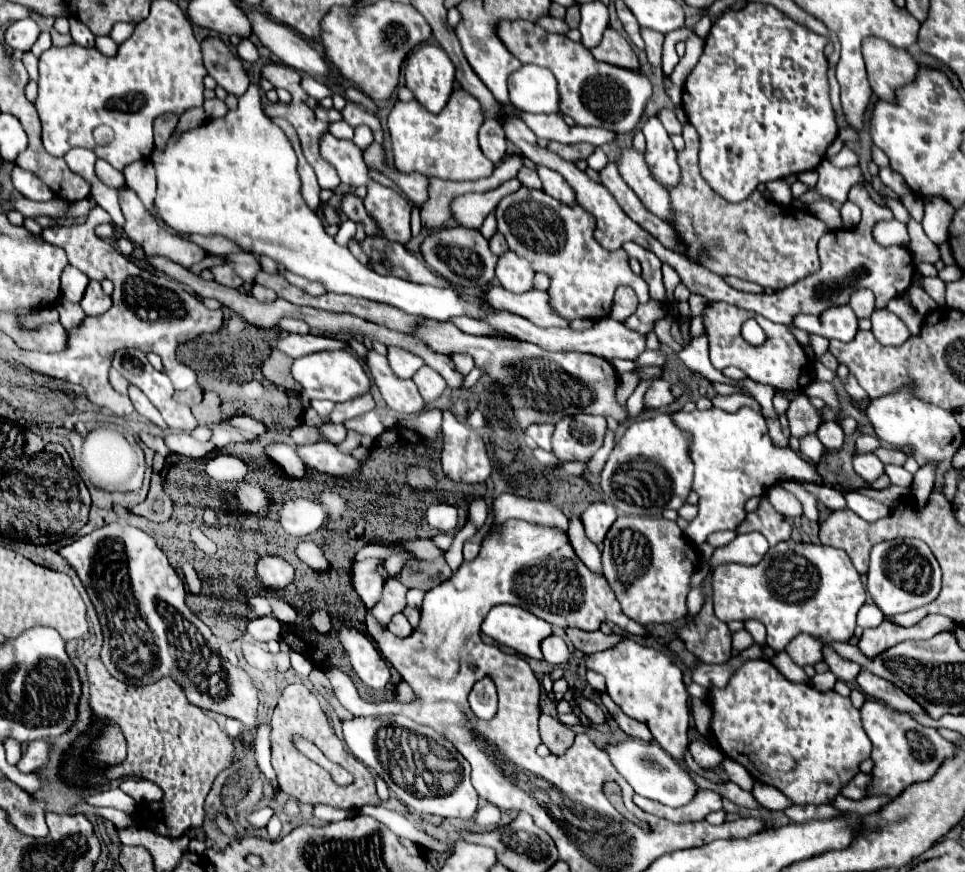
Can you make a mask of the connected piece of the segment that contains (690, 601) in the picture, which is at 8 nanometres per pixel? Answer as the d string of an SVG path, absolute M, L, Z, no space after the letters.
M701 586L689 592L689 596L687 596L687 608L689 608L689 616L693 616L693 614L697 614L697 612L701 610L701 604L703 604L703 598L701 598L701 596L703 596L703 594L701 594Z

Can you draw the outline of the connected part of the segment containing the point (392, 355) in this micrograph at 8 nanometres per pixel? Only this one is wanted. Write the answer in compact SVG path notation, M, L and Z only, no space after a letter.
M387 346L387 360L389 360L393 374L397 374L397 378L401 378L401 380L411 378L425 364L413 352L401 350L399 346Z

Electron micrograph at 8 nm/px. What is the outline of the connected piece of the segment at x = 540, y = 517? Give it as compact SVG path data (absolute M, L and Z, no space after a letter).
M501 494L495 504L493 504L495 520L493 526L509 520L509 518L519 518L519 520L531 520L543 526L557 526L561 532L568 536L569 522L561 510L557 510L549 500L527 500L527 498L517 498L513 494Z

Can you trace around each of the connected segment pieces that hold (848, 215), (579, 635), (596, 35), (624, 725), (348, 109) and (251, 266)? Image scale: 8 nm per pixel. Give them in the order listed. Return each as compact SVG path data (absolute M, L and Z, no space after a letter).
M845 202L845 204L841 206L839 214L841 214L843 228L847 228L847 230L853 228L853 226L857 226L857 222L859 222L859 218L861 218L861 210L859 210L853 202Z
M567 628L565 630L569 640L573 642L573 646L583 652L583 654L593 654L593 652L601 652L601 650L609 650L613 648L617 642L621 642L621 634L603 634L601 630L597 632L583 632L577 628Z
M593 2L593 4L581 6L579 32L581 32L581 44L587 50L593 50L595 46L599 46L607 26L609 26L609 10L605 4Z
M601 694L601 700L625 734L629 734L633 738L639 738L639 740L645 740L645 742L653 740L653 734L649 734L649 728L643 722L637 722L637 720L629 718L627 714L623 714L623 710L619 710L619 706L609 698L609 694Z
M349 102L349 104L341 110L341 114L343 114L345 122L351 124L353 128L357 128L357 126L361 124L371 126L373 136L375 136L375 142L383 144L383 128L381 128L381 122L379 122L377 116L373 116L373 114L363 109L362 106L357 106L357 104L353 104L353 102Z
M233 254L227 258L227 262L235 268L235 272L245 280L251 282L257 276L257 270L261 270L261 262L253 254Z

